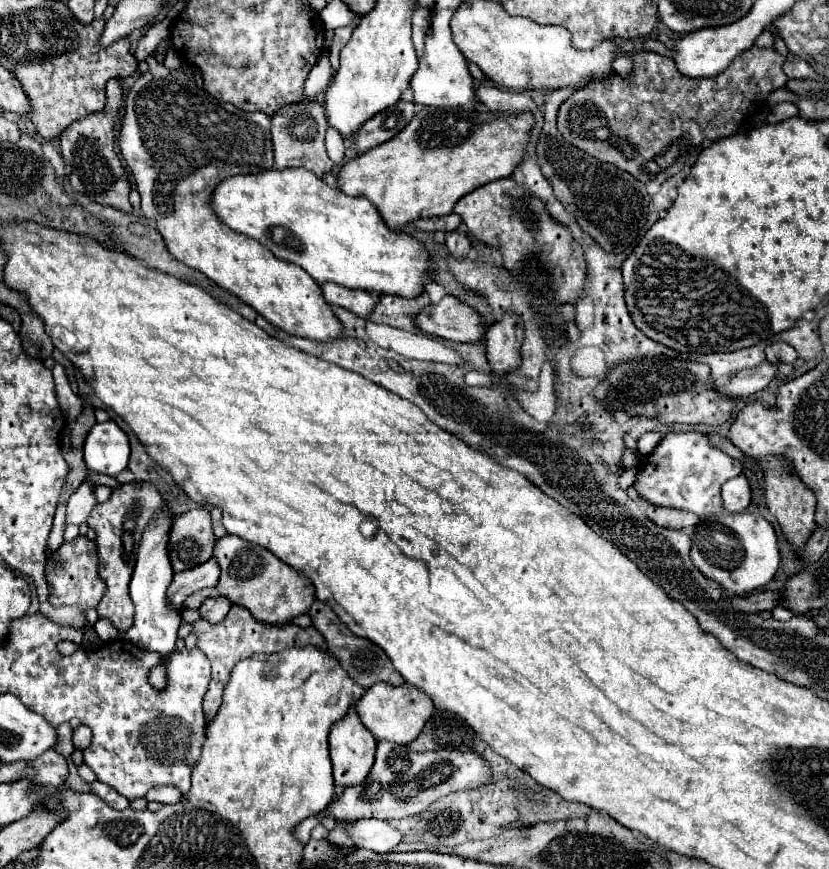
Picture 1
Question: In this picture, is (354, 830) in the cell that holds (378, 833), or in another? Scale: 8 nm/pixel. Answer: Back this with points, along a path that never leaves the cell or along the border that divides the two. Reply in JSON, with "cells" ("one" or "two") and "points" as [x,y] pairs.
{"cells":"one","points":[[366,831]]}

